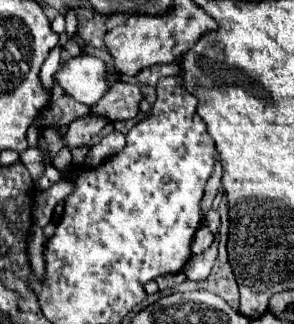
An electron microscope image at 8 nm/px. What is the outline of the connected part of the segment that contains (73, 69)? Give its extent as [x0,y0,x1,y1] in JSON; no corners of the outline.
[54,54,110,106]

